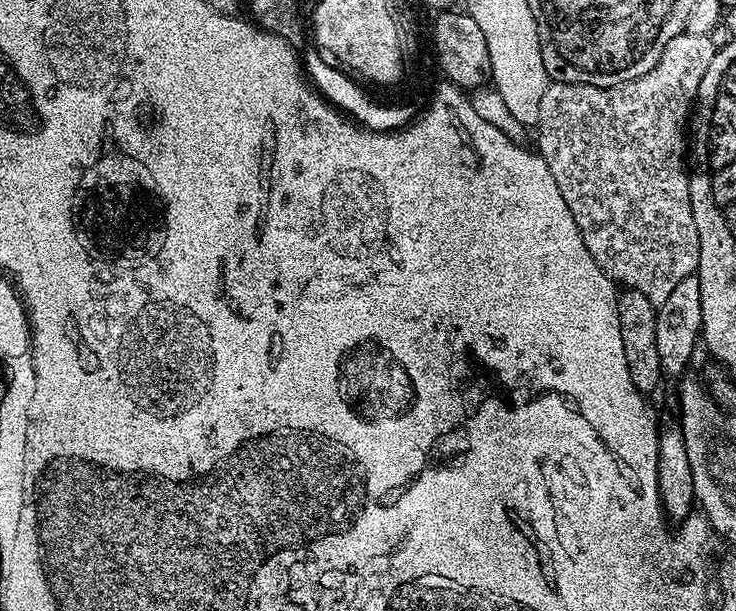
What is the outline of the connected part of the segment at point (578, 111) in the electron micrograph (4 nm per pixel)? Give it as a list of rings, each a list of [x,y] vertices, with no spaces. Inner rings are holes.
[[[681,32],[675,36],[662,50],[662,58],[658,58],[658,66],[650,70],[650,74],[642,74],[642,78],[634,78],[630,82],[622,82],[618,86],[599,88],[589,84],[557,84],[549,83],[548,89],[542,94],[542,102],[538,106],[538,118],[534,125],[536,131],[535,147],[540,157],[550,166],[550,174],[554,174],[554,182],[558,182],[558,190],[562,190],[562,198],[566,198],[566,206],[570,206],[570,214],[574,214],[576,230],[582,234],[584,248],[590,250],[592,263],[597,264],[608,279],[624,288],[633,288],[638,294],[650,298],[650,302],[659,306],[666,302],[666,297],[674,291],[674,286],[682,282],[682,278],[690,278],[700,266],[700,239],[698,226],[694,222],[694,210],[690,198],[690,168],[684,165],[686,160],[686,136],[684,140],[684,127],[689,127],[690,113],[700,95],[700,83],[710,70],[710,62],[714,62],[717,50],[711,42],[710,36]]]

